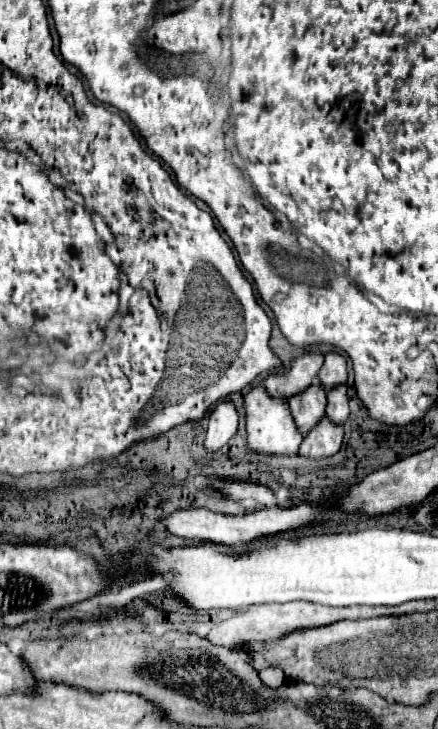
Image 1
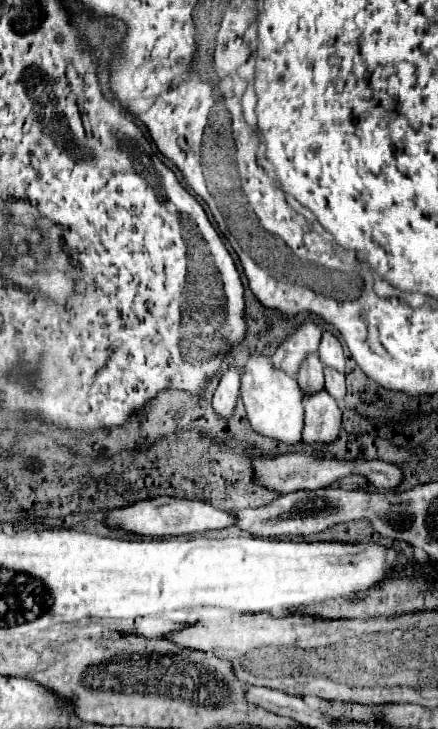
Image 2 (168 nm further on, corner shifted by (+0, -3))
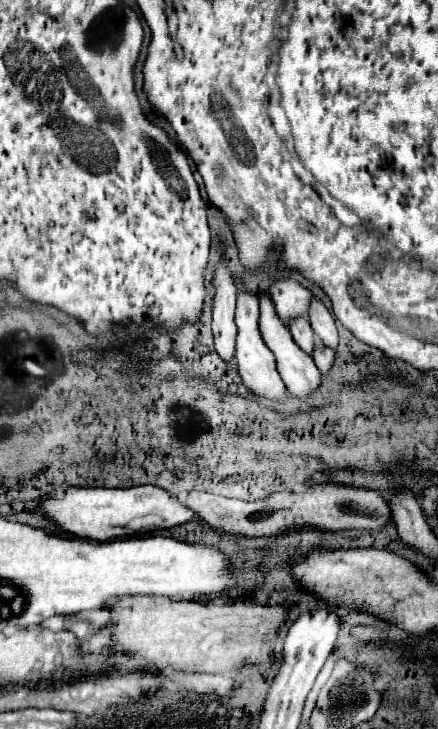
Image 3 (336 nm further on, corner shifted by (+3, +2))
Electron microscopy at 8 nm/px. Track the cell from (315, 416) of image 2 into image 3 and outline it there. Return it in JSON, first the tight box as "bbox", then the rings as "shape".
{"bbox":[259,292,321,398],"shape":[[[261,292],[261,294],[259,294],[259,308],[261,308],[261,312],[259,312],[259,330],[261,330],[263,342],[265,342],[267,348],[273,352],[275,362],[277,362],[277,372],[279,372],[279,376],[283,378],[287,390],[289,390],[293,396],[297,396],[297,398],[307,398],[307,396],[311,396],[311,394],[317,390],[319,382],[321,382],[321,372],[319,372],[317,366],[313,364],[313,358],[307,356],[307,354],[295,344],[295,340],[291,338],[291,332],[287,330],[287,326],[283,324],[283,320],[279,320],[279,316],[277,316],[277,312],[275,312],[275,306],[273,306],[273,300],[269,298],[267,292]]]}

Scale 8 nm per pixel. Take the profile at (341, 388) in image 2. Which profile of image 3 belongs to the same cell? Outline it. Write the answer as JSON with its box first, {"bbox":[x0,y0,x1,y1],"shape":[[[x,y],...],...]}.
{"bbox":[311,344,335,374],"shape":[[[317,344],[317,346],[315,346],[315,350],[313,350],[313,354],[311,354],[311,358],[313,358],[315,366],[317,366],[323,374],[327,374],[327,372],[329,372],[329,368],[331,368],[331,364],[333,364],[335,352],[333,352],[329,346]]]}

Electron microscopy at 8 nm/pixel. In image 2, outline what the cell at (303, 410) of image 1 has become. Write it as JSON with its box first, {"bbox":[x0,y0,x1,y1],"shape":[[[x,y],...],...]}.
{"bbox":[296,355,324,395],"shape":[[[316,355],[302,363],[302,371],[298,371],[296,381],[300,385],[302,395],[314,395],[324,389],[324,367]]]}

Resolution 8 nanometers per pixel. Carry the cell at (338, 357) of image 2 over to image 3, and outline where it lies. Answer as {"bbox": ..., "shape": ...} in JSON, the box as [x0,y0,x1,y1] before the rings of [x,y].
{"bbox":[309,296,337,350],"shape":[[[313,296],[311,306],[309,306],[309,322],[315,332],[315,336],[325,344],[331,346],[333,350],[337,348],[337,326],[333,314]]]}

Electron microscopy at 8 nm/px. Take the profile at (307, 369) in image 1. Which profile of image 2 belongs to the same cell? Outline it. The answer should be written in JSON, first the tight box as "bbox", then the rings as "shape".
{"bbox":[272,323,322,375],"shape":[[[314,323],[300,325],[274,353],[272,365],[286,371],[286,375],[296,375],[308,355],[318,353],[322,341],[322,331]]]}

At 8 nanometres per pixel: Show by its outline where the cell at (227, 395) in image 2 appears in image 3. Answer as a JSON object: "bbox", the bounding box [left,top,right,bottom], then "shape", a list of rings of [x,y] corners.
{"bbox":[213,252,235,362],"shape":[[[221,252],[221,260],[213,272],[213,336],[215,336],[215,350],[223,358],[223,362],[231,362],[235,354],[235,282],[227,268],[227,260]]]}

